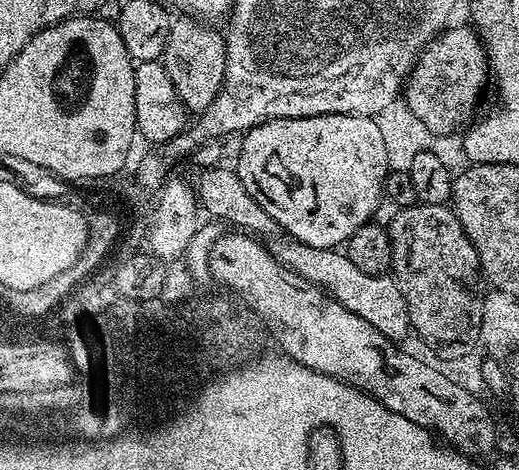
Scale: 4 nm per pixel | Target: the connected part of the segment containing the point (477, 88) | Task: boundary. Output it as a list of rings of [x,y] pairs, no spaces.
[[[472,27],[444,29],[420,53],[408,76],[403,98],[436,137],[464,129],[472,123],[481,94],[489,84],[489,65],[482,40]]]

